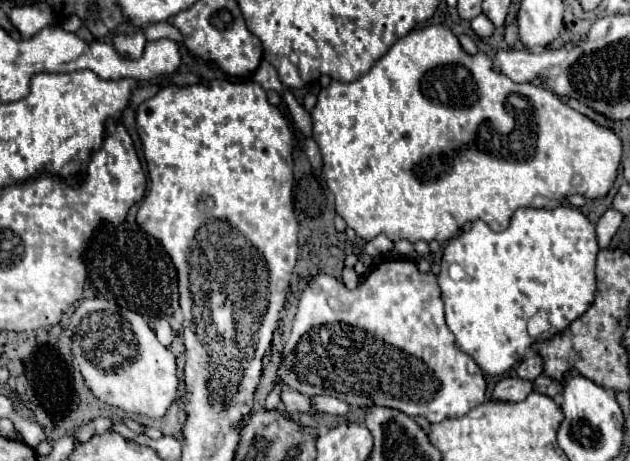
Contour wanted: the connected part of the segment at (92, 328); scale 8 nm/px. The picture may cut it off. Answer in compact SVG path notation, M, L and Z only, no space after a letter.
M98 297L82 299L70 317L70 331L74 333L72 353L78 359L80 373L102 403L152 419L166 415L178 397L176 357L156 339L140 313L120 309L116 303Z

